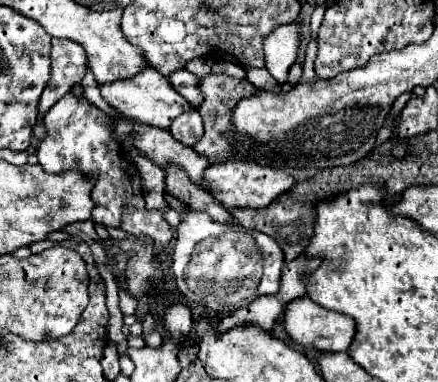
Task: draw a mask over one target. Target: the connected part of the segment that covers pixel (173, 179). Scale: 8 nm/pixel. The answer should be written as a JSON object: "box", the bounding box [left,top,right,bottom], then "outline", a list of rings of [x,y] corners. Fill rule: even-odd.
{"box":[162,164,232,224],"outline":[[[166,164],[162,166],[162,170],[166,174],[164,184],[166,184],[168,194],[172,194],[174,198],[178,198],[180,202],[184,202],[196,212],[206,212],[216,222],[232,224],[232,218],[226,212],[226,208],[222,208],[220,202],[214,202],[214,198],[206,190],[202,190],[196,182],[192,182],[182,166]]]}

